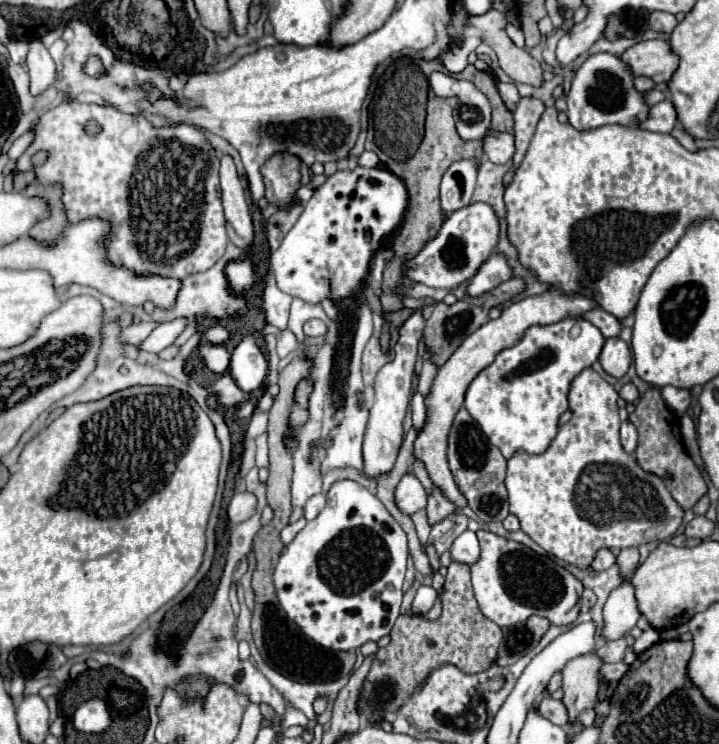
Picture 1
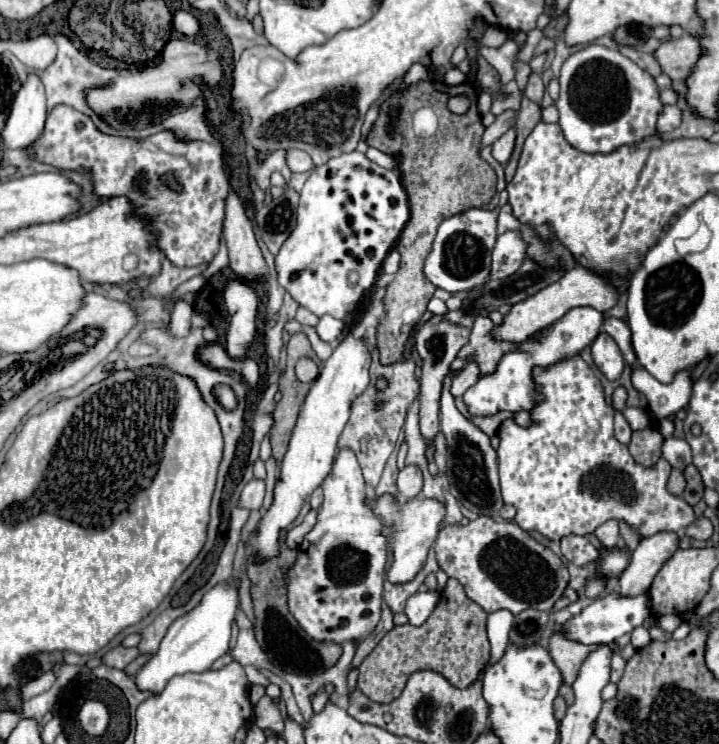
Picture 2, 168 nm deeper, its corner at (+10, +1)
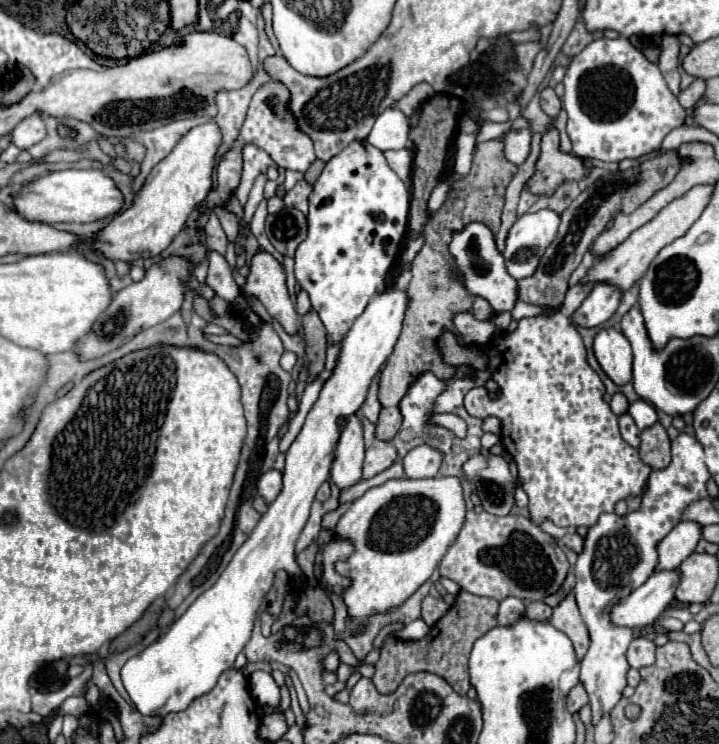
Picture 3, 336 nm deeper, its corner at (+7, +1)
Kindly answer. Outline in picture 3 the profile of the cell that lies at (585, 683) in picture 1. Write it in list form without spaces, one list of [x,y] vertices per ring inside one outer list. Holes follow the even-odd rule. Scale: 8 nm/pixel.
[[[569,594],[557,608],[553,608],[551,624],[557,630],[563,630],[563,634],[567,634],[571,638],[571,642],[575,646],[575,656],[579,660],[583,660],[583,656],[587,654],[587,648],[589,648],[589,632],[579,614],[573,594]]]

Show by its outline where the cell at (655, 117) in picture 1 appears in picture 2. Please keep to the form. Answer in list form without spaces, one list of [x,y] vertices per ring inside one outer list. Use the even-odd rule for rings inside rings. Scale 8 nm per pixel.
[[[666,106],[658,118],[658,132],[670,132],[682,122],[682,110],[678,106]]]

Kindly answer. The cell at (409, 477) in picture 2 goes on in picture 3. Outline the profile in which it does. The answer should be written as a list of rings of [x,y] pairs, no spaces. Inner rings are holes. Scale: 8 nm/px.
[[[417,446],[413,448],[405,458],[405,476],[407,478],[435,478],[441,466],[443,454],[429,446]]]

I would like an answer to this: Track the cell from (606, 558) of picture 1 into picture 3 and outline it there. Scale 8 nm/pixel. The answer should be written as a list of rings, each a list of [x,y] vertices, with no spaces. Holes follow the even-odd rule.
[[[575,532],[575,534],[565,534],[563,538],[561,538],[561,542],[567,546],[567,548],[571,548],[573,552],[577,552],[577,554],[581,554],[583,552],[583,538]]]

